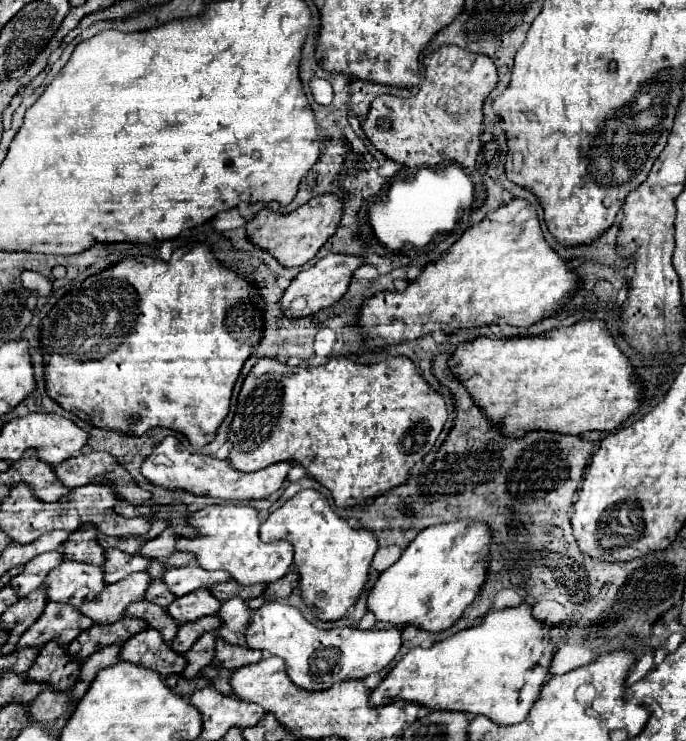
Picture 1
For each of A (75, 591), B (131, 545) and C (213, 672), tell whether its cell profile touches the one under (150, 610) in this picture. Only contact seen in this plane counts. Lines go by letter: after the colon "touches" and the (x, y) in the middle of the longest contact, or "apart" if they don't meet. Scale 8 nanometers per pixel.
A: apart
B: apart
C: apart

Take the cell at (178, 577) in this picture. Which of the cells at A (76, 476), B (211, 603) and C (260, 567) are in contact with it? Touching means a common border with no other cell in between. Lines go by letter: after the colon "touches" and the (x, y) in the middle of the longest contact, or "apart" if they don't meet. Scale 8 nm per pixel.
A: apart
B: touches (193, 590)
C: touches (214, 570)

